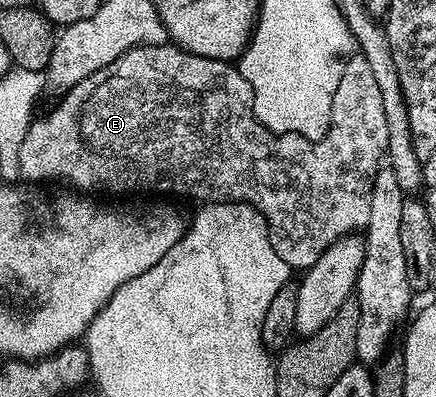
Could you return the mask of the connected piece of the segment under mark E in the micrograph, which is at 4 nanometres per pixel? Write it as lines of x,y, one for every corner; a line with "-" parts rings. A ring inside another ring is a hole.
174,43
144,44
138,48
130,48
121,58
109,62
101,70
89,74
81,82
70,85
66,89
63,101
52,110
48,116
40,115
32,119
29,130
25,134
25,142
21,142
19,155
19,174
27,180
64,180
72,184
83,194
99,194
95,192
176,192
179,196
192,196
198,202
248,202
262,212
267,219
267,227
271,231
271,241
285,258
285,262
292,270
306,270
333,246
343,236
349,236
366,229
369,222
369,202
375,175
379,173
381,165
387,156
389,142
389,122
385,122
385,98
381,96
381,86
377,86
377,77
372,67
362,54
355,54
347,60
345,70
341,74
341,86
337,86
337,94
333,96
333,110
331,111
331,128
319,140
306,140
298,132
284,131
278,136
278,131
262,124
255,117
253,110
253,90
251,83
244,78
234,63
226,60
215,60
207,55
199,55
195,51
188,51

